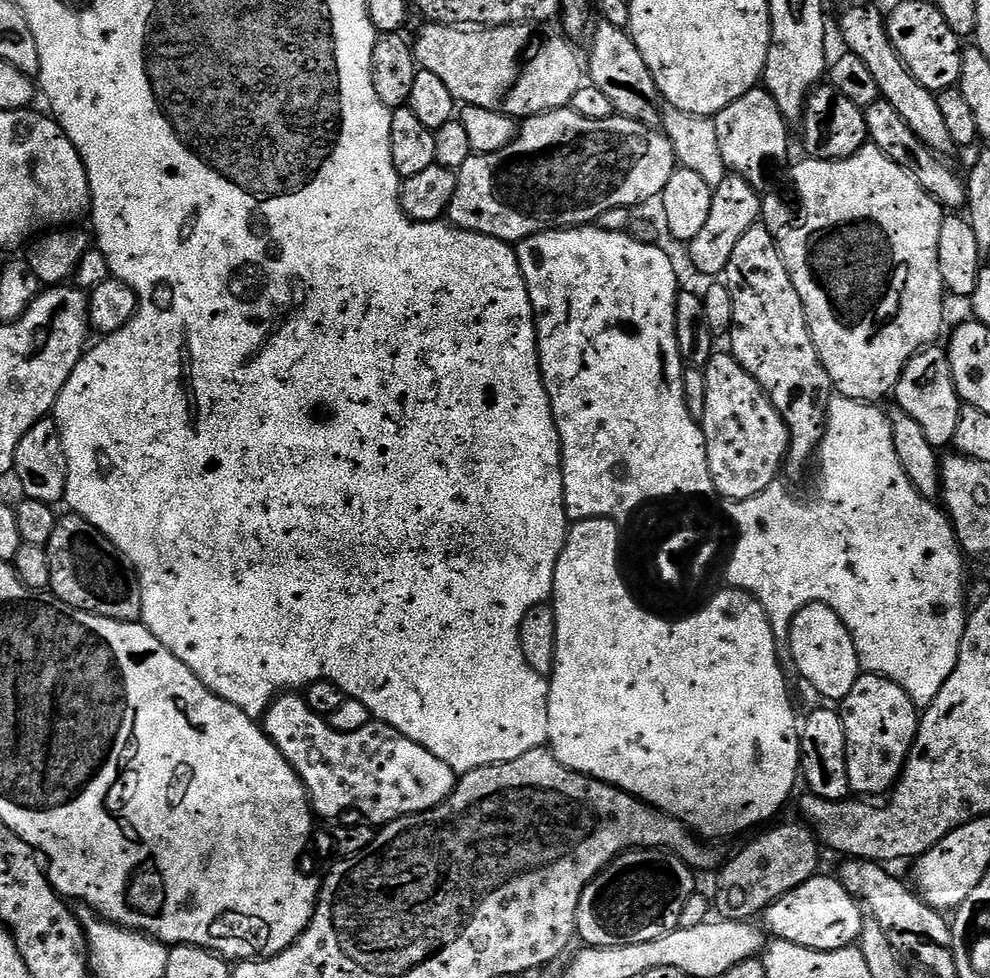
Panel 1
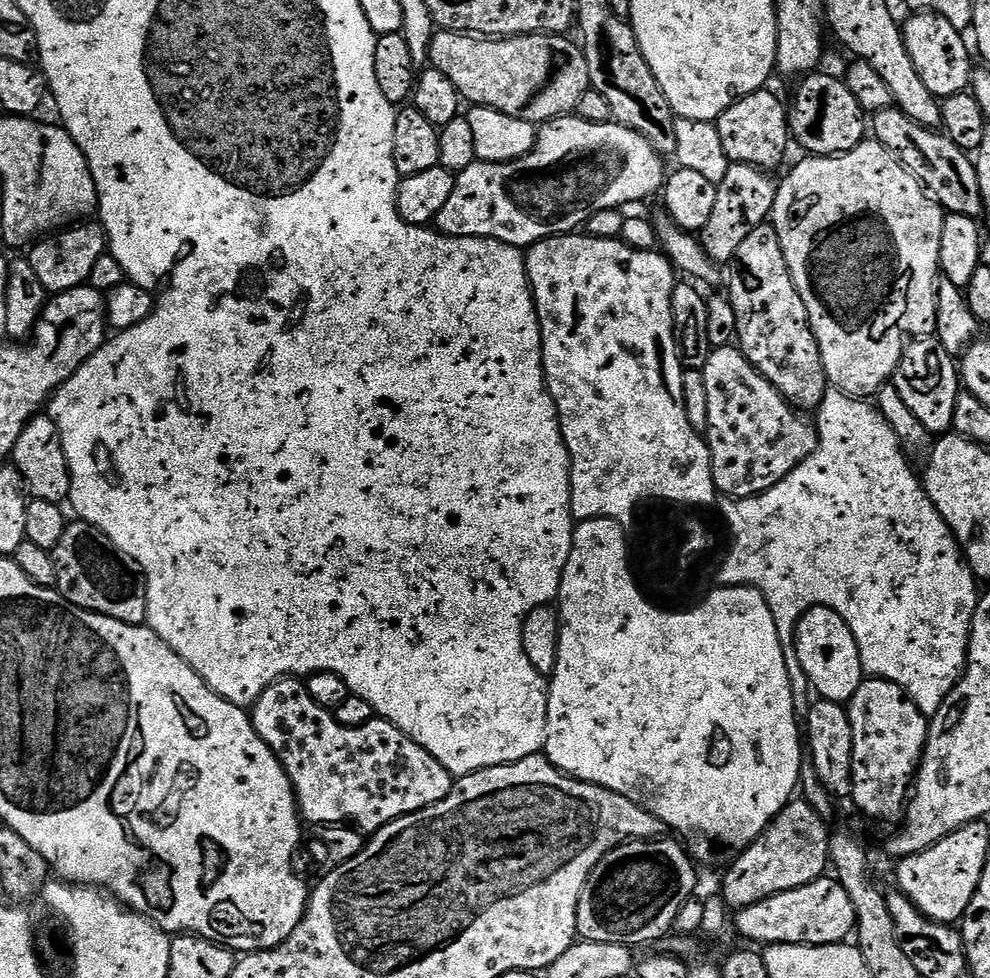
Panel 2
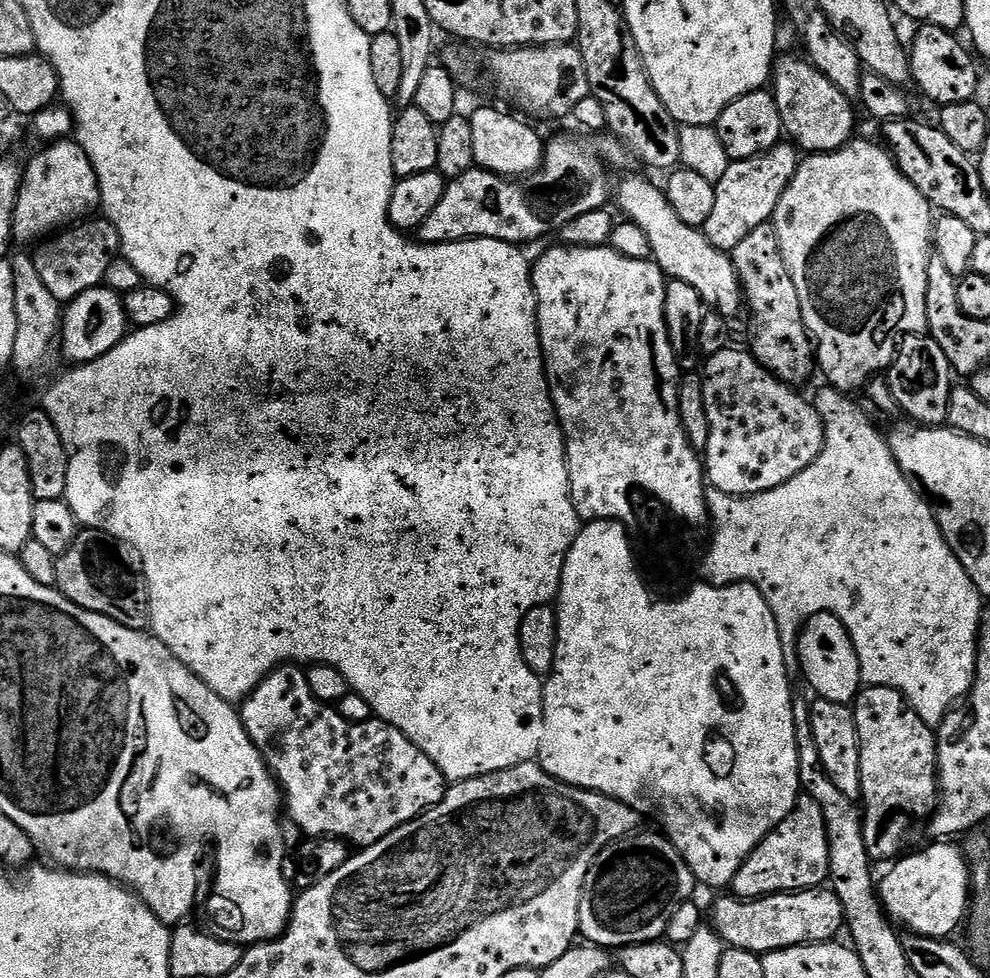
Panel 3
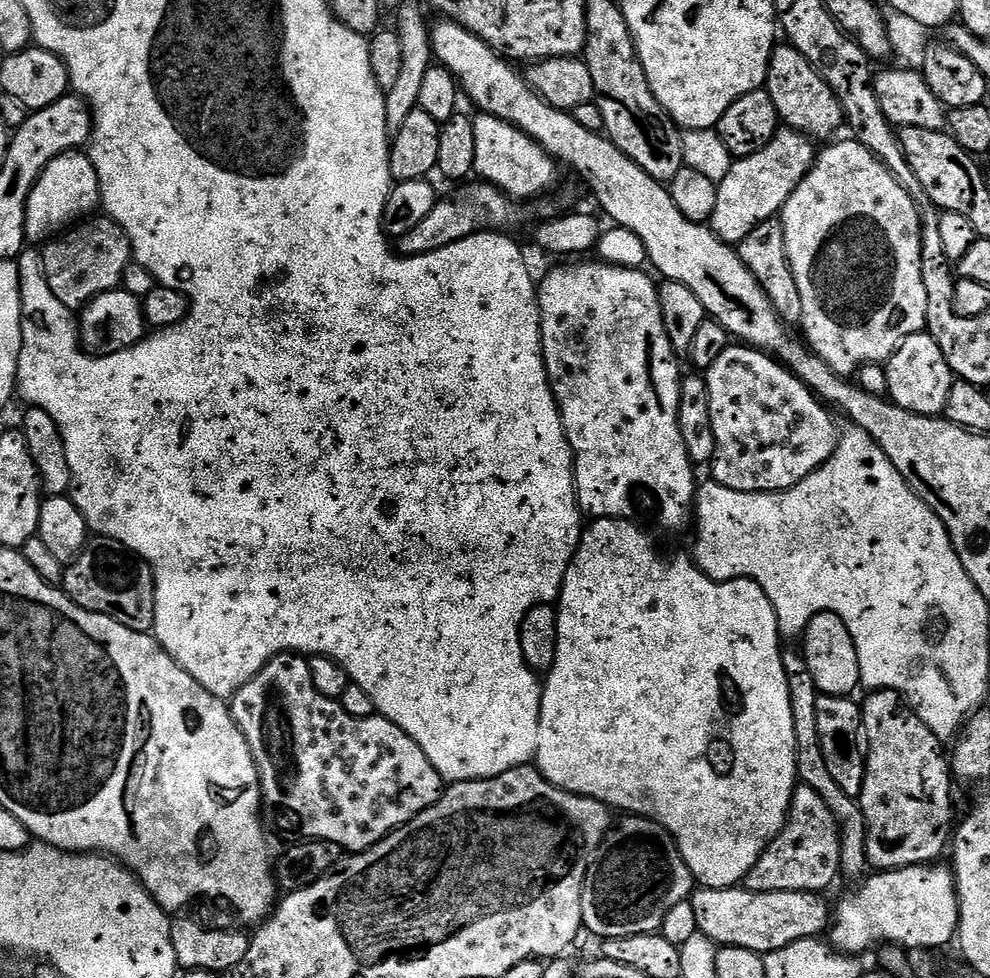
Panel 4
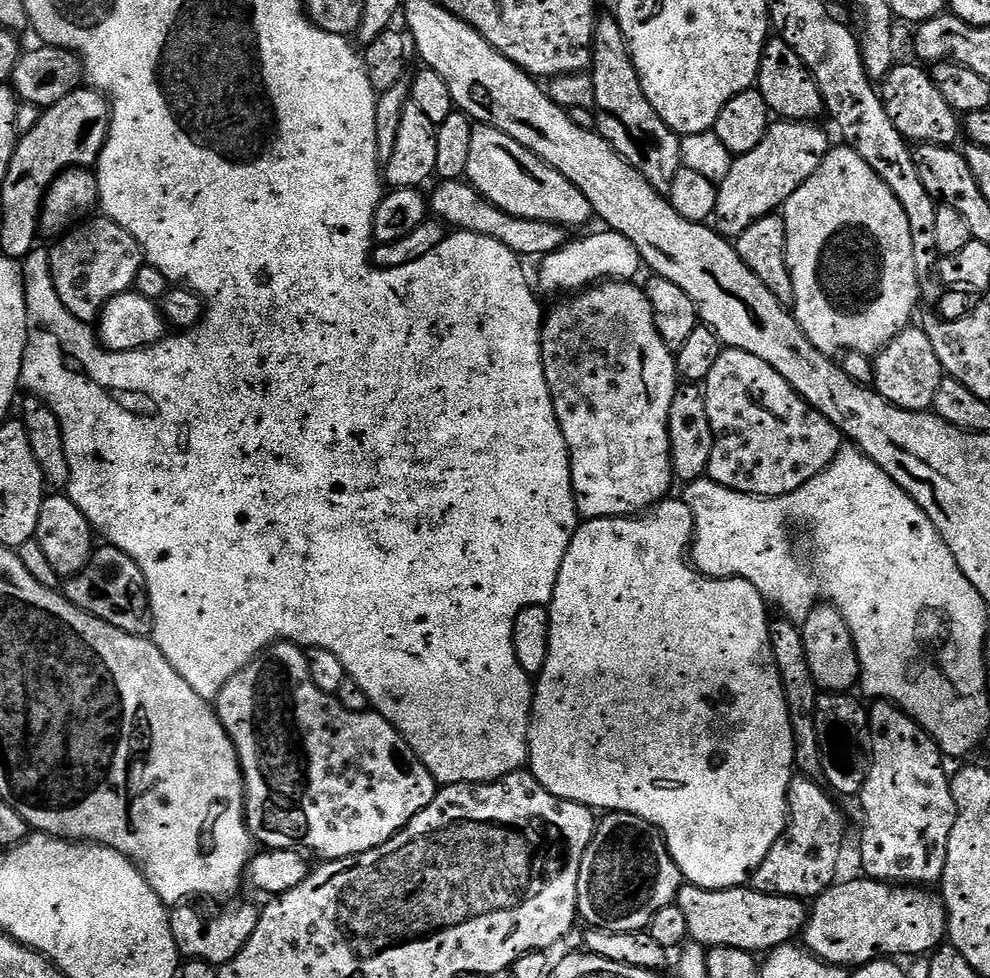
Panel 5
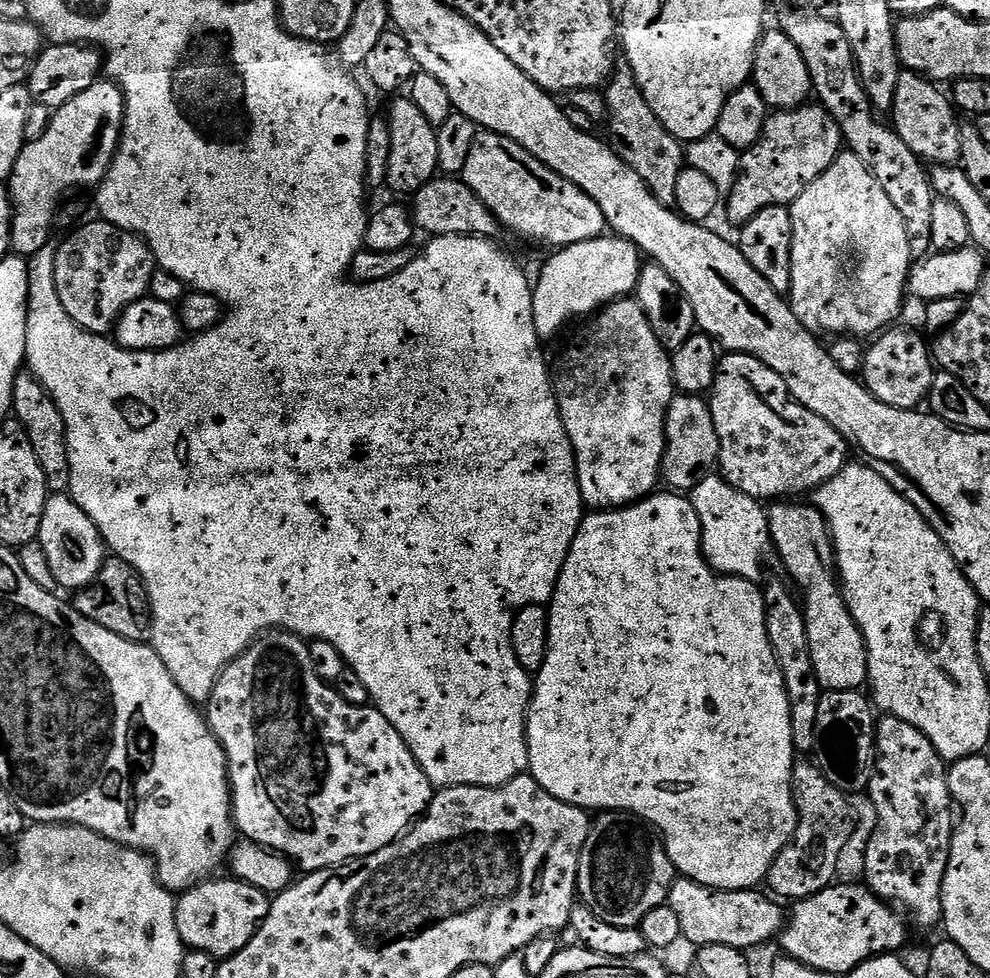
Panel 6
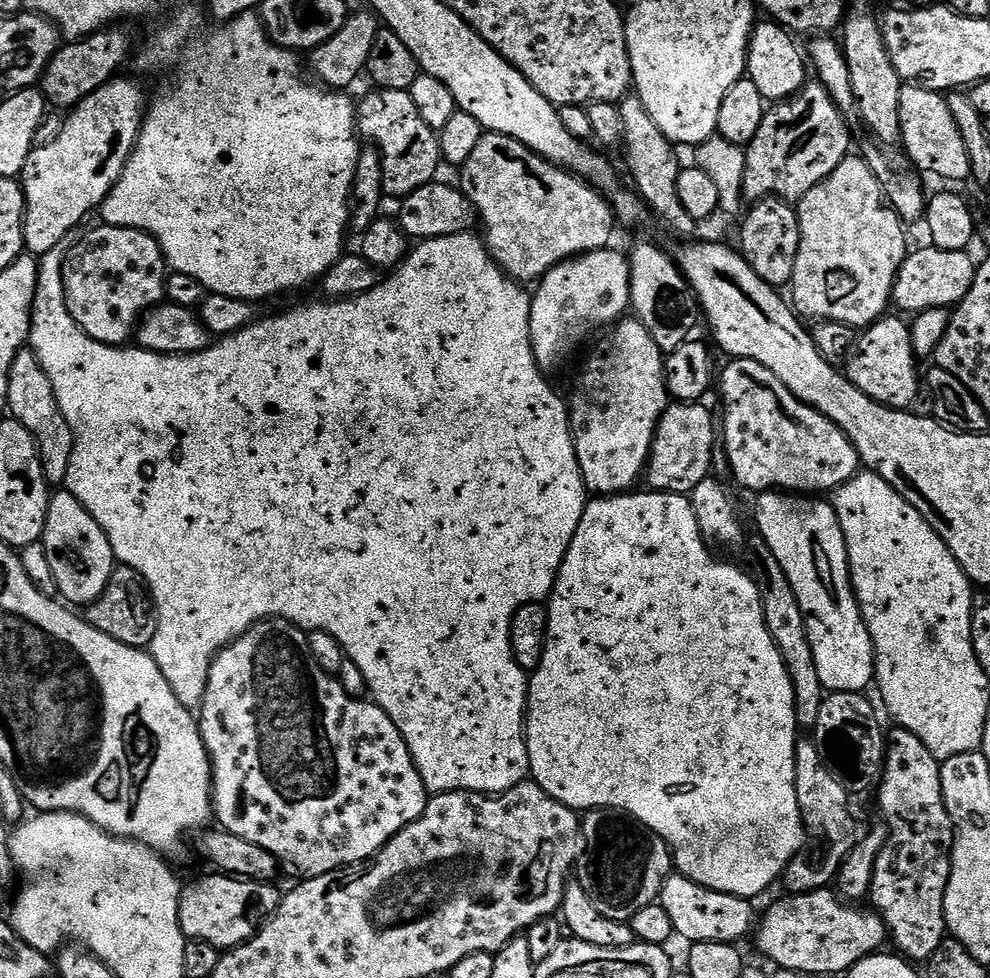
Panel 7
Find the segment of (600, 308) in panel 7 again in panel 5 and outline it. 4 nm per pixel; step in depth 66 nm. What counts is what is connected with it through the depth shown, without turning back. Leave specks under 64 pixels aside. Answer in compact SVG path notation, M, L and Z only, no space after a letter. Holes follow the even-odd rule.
M611 230L592 232L581 240L569 239L554 254L543 257L540 264L540 288L548 296L559 297L561 294L575 294L590 288L594 284L609 280L631 281L642 269L642 261L634 242L622 234Z

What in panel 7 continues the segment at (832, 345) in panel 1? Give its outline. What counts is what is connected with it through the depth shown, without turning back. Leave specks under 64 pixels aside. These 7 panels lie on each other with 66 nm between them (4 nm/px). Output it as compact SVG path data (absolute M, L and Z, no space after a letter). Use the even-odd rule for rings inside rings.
M860 154L845 156L826 179L818 182L818 186L811 188L798 201L798 211L800 245L790 285L790 300L795 311L812 322L833 320L857 330L867 328L889 311L896 275L910 251L910 245L904 241L906 228L900 215L885 200L878 178L874 178L870 166Z

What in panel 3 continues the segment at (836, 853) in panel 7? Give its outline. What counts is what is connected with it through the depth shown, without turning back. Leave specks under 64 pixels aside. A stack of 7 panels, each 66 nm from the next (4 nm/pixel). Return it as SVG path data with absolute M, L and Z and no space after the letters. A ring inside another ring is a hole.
M801 795L790 814L786 814L786 818L762 838L746 862L742 862L738 874L734 874L730 892L738 900L760 900L780 892L804 892L808 888L821 887L827 881L829 866L830 846L822 809L814 798Z

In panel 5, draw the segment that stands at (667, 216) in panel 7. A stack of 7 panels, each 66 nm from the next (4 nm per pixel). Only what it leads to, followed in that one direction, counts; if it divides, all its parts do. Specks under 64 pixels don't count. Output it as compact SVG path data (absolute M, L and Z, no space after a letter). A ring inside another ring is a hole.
M601 15L597 19L594 43L592 44L590 75L594 82L596 108L609 116L609 120L601 119L599 121L598 131L600 135L606 138L606 142L610 142L610 146L614 146L614 150L619 156L626 162L630 162L630 166L634 166L634 170L638 170L644 175L646 182L650 182L650 186L654 186L659 192L666 194L674 182L674 174L678 174L678 170L682 167L680 162L680 137L670 130L670 126L666 126L666 122L662 122L662 118L658 118L654 106L650 106L650 102L640 85L638 70L632 61L628 39L626 34L622 34L622 26L616 21L615 15Z

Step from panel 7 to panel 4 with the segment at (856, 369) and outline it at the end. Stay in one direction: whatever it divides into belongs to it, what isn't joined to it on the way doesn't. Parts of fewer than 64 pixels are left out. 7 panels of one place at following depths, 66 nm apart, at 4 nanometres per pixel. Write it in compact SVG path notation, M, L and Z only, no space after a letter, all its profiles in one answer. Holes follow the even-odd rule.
M927 330L910 334L900 349L886 361L888 369L888 396L892 403L902 410L913 412L919 416L939 417L946 406L946 398L954 383L954 377L946 358L942 354L942 346Z

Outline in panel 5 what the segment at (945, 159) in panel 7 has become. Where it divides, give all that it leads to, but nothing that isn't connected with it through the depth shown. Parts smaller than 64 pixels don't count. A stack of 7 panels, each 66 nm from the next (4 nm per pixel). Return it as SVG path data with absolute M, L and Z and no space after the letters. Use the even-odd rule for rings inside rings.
M897 63L891 74L882 81L886 114L890 114L890 122L898 126L898 134L902 134L913 145L955 145L956 135L959 137L962 132L958 114L950 106L950 102L942 98L942 90L938 90L931 75L919 63L916 64Z

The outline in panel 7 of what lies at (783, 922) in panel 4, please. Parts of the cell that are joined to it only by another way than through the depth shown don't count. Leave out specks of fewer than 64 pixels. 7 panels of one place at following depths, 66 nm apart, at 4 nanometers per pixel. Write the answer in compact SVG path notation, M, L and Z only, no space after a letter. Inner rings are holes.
M673 874L662 886L659 904L664 907L679 939L692 944L702 942L722 942L736 944L744 935L751 933L758 924L758 912L752 909L753 901L743 896L710 890L690 878Z

